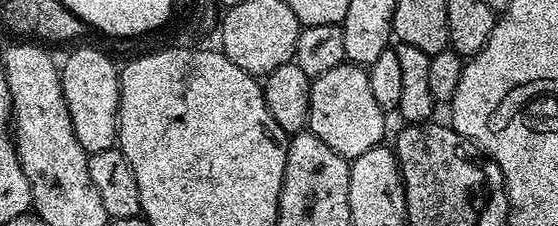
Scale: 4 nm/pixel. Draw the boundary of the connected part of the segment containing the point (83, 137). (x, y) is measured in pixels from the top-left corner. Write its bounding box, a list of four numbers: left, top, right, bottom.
[61,48,120,153]

